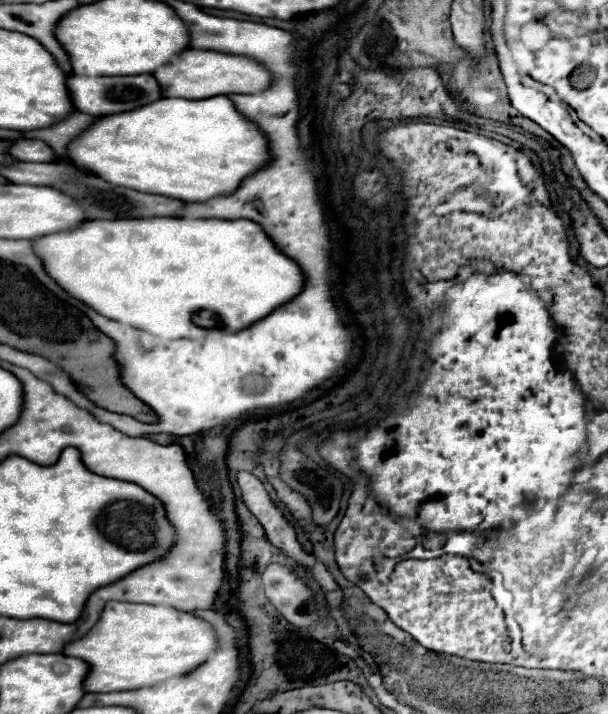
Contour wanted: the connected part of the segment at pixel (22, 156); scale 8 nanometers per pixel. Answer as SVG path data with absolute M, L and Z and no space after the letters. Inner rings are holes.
M18 138L8 148L8 152L14 160L22 160L22 162L52 162L54 160L52 148L48 144L44 144L42 140Z

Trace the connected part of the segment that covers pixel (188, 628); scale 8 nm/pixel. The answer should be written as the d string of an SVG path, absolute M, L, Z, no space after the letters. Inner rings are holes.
M106 602L100 618L80 642L72 642L64 654L88 664L84 692L118 692L154 686L178 678L200 666L216 648L216 636L208 622L170 606Z

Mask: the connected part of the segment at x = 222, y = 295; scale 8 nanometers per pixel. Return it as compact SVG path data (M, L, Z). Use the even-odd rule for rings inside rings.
M134 218L134 220L84 220L84 226L76 226L76 230L64 230L64 234L52 234L52 236L44 236L44 238L34 238L32 242L36 242L36 250L34 254L42 260L42 266L46 270L46 274L62 288L66 290L70 296L74 296L76 300L84 302L86 306L94 308L98 314L104 314L106 318L112 318L116 322L124 322L130 326L136 326L140 330L152 332L158 338L200 338L206 336L208 330L200 328L192 322L192 316L198 314L200 310L210 310L216 314L218 318L218 330L222 332L238 332L244 326L250 326L252 322L268 316L272 310L276 310L278 306L286 304L288 300L292 300L296 294L300 294L302 286L304 286L304 276L300 274L300 266L290 260L288 256L284 256L274 242L270 242L270 238L266 236L266 232L256 226L256 222L252 220L218 220L218 218Z

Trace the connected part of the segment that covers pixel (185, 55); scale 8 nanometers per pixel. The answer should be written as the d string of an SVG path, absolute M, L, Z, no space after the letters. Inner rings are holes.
M194 48L182 50L180 54L176 54L176 58L172 58L172 62L168 62L168 66L160 66L154 78L160 82L164 96L178 96L188 100L202 100L218 94L256 94L266 90L272 82L272 74L252 58Z

